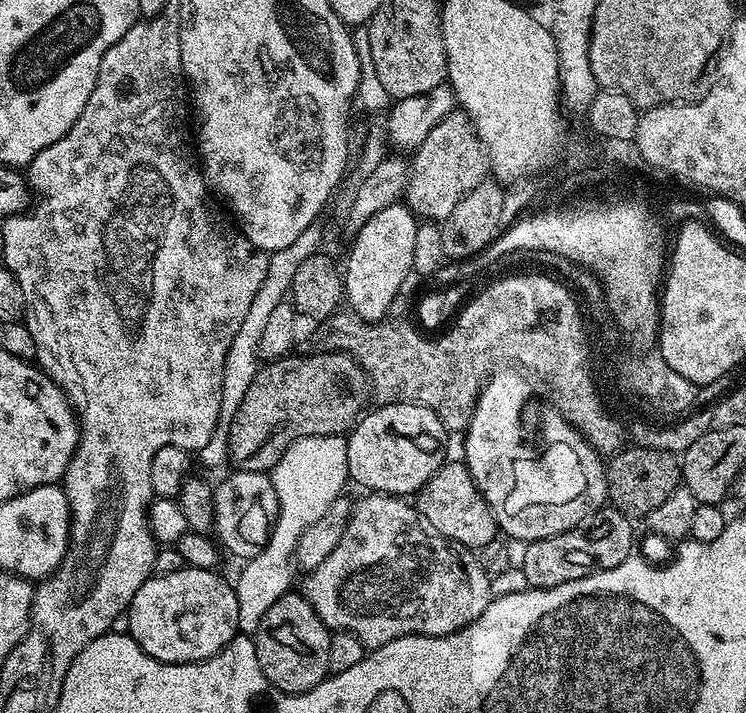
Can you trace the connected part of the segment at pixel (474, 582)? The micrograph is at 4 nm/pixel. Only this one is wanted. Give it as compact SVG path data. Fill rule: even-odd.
M364 494L360 501L357 499L342 538L338 538L338 546L330 550L322 566L307 573L308 581L302 587L302 595L329 630L354 634L368 650L381 648L403 636L449 636L474 623L490 599L489 573L463 564L456 557L457 549L429 528L419 511L408 503L407 499L387 494Z

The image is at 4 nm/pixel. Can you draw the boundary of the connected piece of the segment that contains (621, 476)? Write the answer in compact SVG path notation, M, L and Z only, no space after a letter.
M635 446L625 447L607 461L608 469L608 498L611 507L616 508L626 517L643 518L650 514L650 510L658 510L674 490L682 484L682 464L675 455L648 448L637 448Z

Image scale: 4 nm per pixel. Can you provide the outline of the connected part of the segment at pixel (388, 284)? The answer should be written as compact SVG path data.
M397 202L378 210L366 226L354 233L356 240L348 252L348 265L343 265L344 295L351 311L363 320L380 322L389 315L391 302L399 287L409 283L413 275L414 234L418 220L407 203Z

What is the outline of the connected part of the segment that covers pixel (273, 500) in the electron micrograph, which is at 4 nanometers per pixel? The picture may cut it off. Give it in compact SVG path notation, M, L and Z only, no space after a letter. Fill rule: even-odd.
M232 470L232 473L214 488L214 514L216 522L214 532L222 545L223 551L232 556L241 556L241 561L247 562L259 552L269 540L273 524L280 509L277 500L277 491L274 490L271 477L265 472L241 472Z

